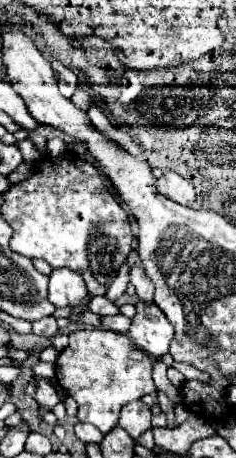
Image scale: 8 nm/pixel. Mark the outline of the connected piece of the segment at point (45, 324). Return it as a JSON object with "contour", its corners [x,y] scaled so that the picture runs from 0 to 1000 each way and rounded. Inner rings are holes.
{"contour":[[[182,692],[182,697],[148,701],[140,705],[140,727],[148,731],[174,731],[174,736],[199,736],[199,740],[216,740],[225,731],[242,731],[250,727],[250,714],[242,714],[233,692]]]}

